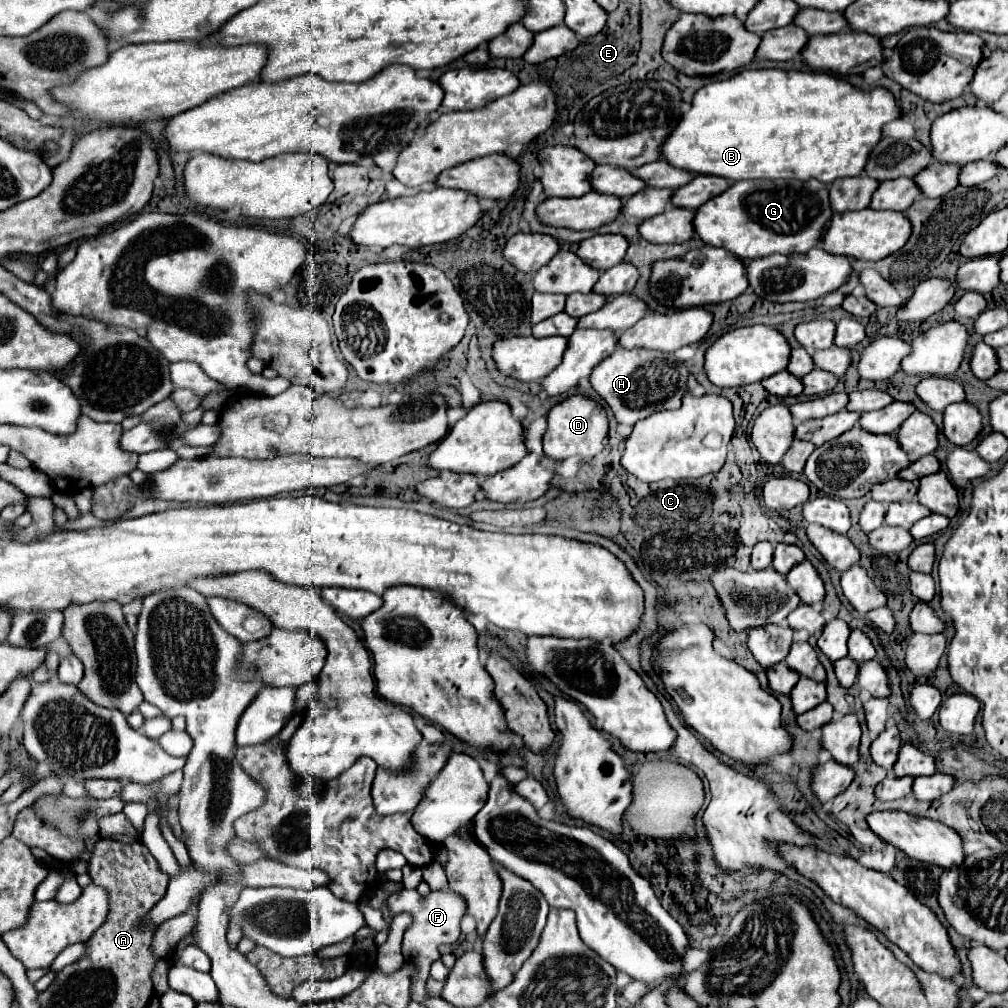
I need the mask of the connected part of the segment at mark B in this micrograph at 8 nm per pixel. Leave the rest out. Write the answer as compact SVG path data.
M745 69L725 81L701 87L693 97L693 107L681 117L675 131L667 137L661 155L675 167L719 175L729 181L741 179L801 179L811 177L833 183L841 177L865 173L871 151L883 139L883 127L901 119L903 109L885 87L869 91L851 85L833 73L795 71L795 69Z

